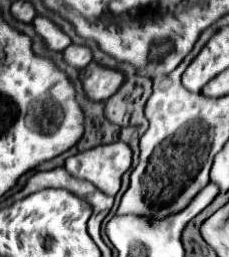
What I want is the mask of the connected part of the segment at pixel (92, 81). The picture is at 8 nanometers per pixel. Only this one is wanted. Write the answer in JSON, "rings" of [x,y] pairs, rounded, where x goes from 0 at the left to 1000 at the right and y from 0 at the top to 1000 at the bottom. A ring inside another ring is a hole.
{"rings":[[[397,237],[354,276],[345,300],[362,315],[362,346],[371,346],[380,377],[406,393],[467,393],[520,346],[520,331],[546,315],[546,292],[528,276],[450,261],[415,237]]]}

